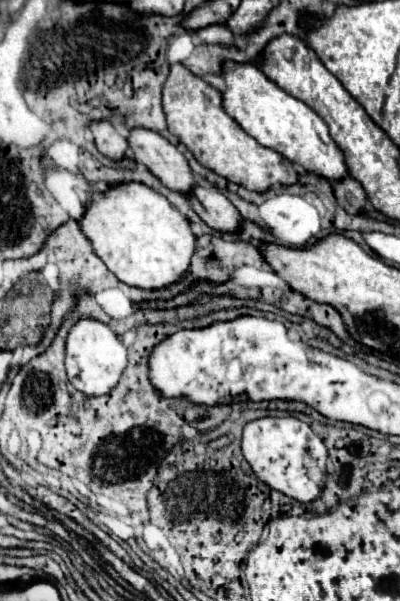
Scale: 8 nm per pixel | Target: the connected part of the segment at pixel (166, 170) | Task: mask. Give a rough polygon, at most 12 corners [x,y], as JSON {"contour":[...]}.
{"contour":[[130,128],[128,146],[170,190],[196,184],[182,152],[158,132]]}

